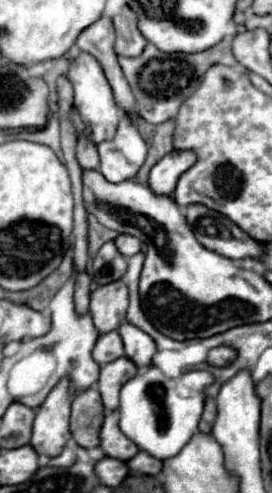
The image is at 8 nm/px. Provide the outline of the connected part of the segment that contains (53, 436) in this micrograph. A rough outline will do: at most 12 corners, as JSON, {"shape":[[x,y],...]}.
{"shape":[[70,377],[40,405],[30,445],[56,457],[72,437]]}

